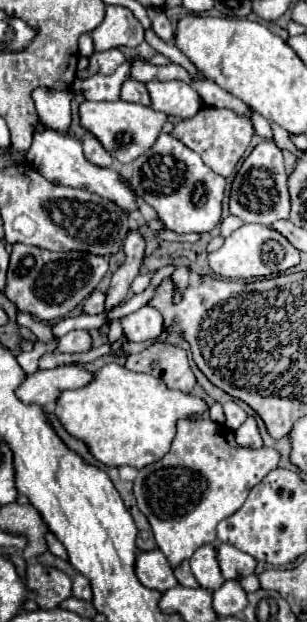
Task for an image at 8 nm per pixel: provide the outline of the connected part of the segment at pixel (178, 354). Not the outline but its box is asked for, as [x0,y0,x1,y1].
[125,342,195,392]

